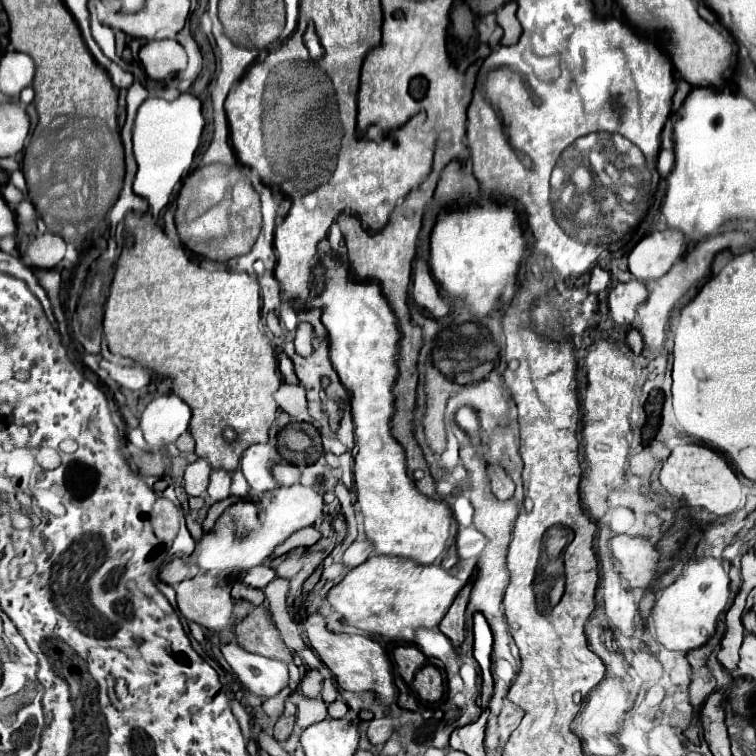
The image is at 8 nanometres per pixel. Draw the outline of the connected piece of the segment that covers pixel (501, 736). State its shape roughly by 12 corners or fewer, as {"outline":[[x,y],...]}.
{"outline":[[508,701],[498,723],[488,733],[498,733],[496,751],[502,753],[510,733],[522,721],[524,709]]}

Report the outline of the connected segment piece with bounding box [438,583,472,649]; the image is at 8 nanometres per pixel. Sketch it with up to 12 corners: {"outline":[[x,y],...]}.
{"outline":[[468,583],[438,629],[460,649],[464,641],[464,611],[472,583]]}

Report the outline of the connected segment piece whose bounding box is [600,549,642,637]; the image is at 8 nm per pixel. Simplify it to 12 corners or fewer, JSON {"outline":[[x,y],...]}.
{"outline":[[608,549],[602,557],[604,611],[626,637],[642,593],[630,591]]}

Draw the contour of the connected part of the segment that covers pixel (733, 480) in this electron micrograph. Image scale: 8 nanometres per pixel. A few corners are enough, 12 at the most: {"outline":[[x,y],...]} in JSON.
{"outline":[[672,451],[660,481],[688,507],[724,517],[742,485],[720,453]]}

